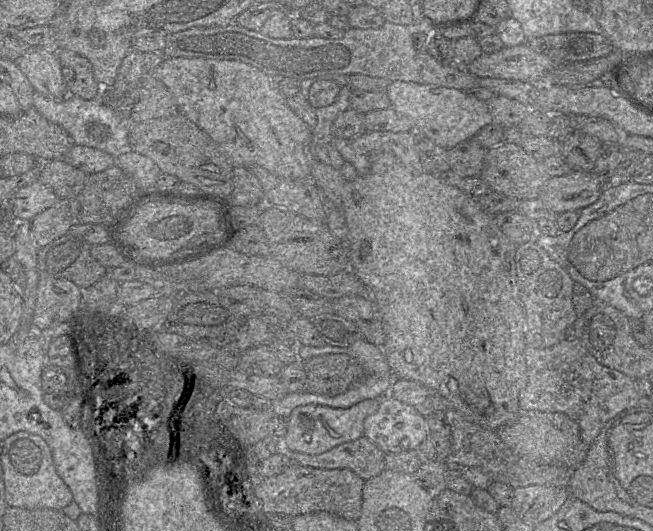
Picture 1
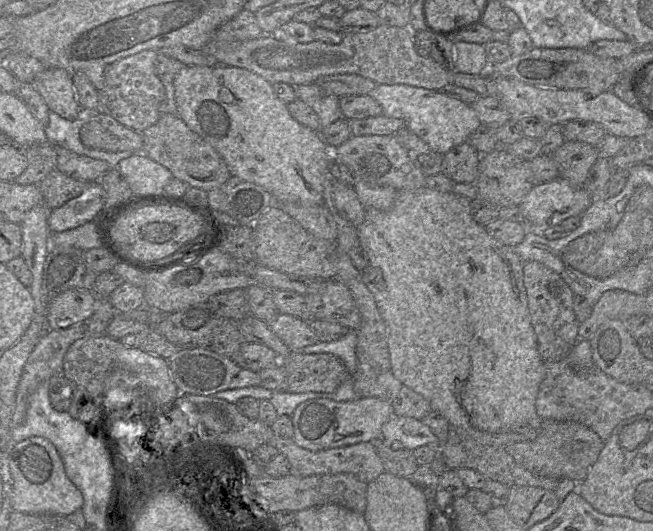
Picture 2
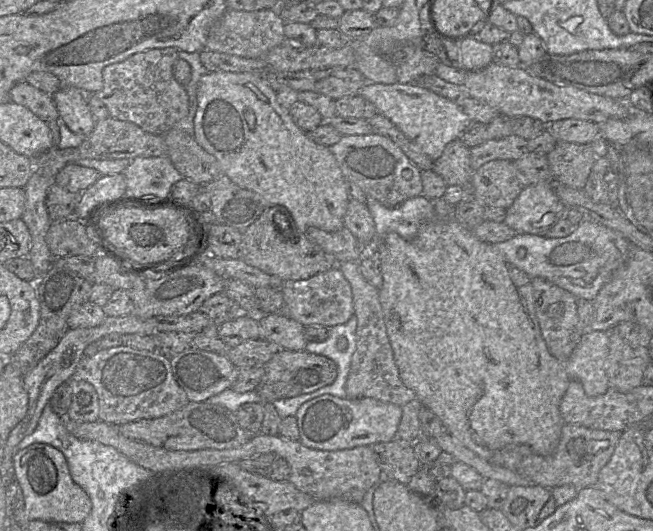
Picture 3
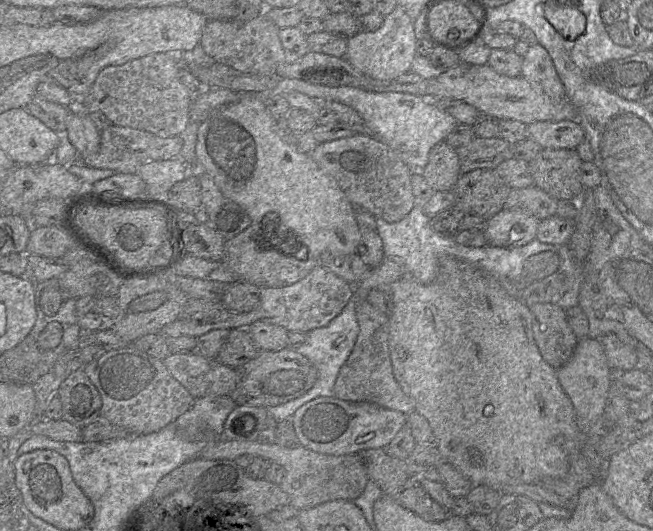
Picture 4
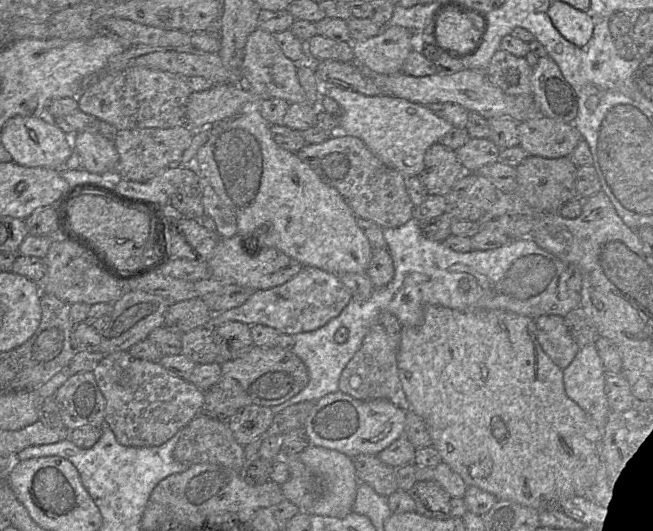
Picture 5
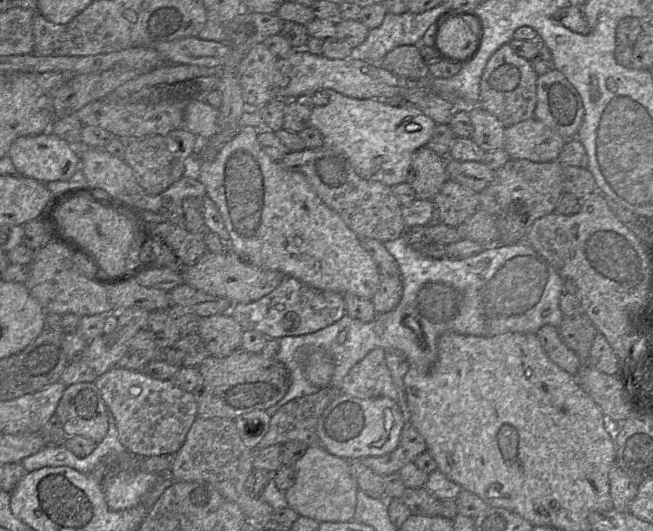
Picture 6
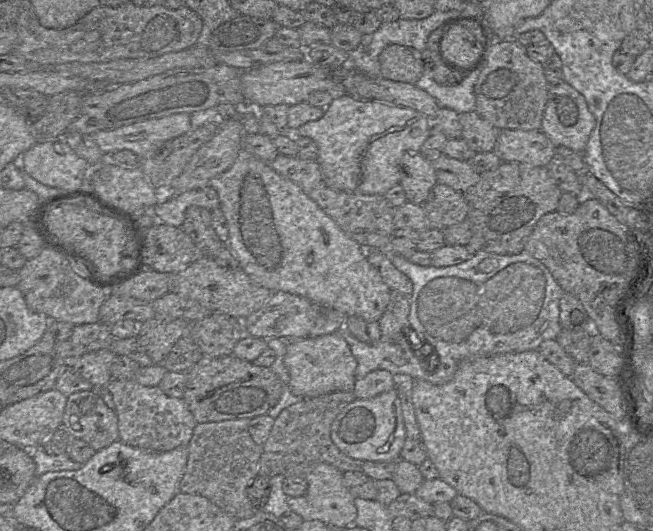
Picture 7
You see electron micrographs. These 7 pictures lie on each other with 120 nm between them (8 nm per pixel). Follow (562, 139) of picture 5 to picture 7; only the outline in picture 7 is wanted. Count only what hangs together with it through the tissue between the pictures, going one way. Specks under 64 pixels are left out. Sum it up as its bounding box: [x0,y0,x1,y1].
[494,129,555,166]

